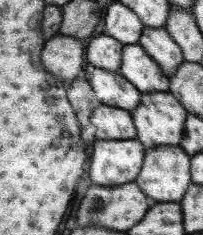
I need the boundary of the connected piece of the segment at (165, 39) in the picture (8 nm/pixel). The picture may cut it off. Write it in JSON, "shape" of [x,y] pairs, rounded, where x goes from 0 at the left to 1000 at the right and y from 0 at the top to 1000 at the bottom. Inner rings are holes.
{"shape":[[[714,115],[680,187],[783,268],[823,328],[852,328],[911,260],[897,204],[813,119]]]}

